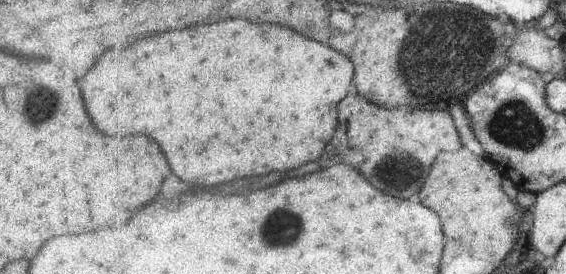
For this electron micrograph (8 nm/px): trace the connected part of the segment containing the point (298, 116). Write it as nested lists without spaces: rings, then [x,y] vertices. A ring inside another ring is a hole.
[[[224,20],[218,24],[210,24],[210,26],[196,26],[196,28],[188,28],[188,30],[176,30],[176,32],[148,36],[148,38],[134,42],[128,50],[106,50],[96,60],[96,64],[86,72],[86,76],[82,78],[80,94],[82,94],[82,100],[86,102],[86,112],[88,112],[96,130],[100,130],[106,136],[146,134],[146,136],[154,138],[156,142],[160,142],[160,148],[164,150],[164,156],[168,158],[168,162],[172,162],[172,172],[178,174],[178,178],[198,184],[198,186],[202,186],[202,184],[208,186],[208,184],[232,182],[236,178],[252,178],[252,176],[262,176],[262,174],[270,174],[270,172],[290,170],[290,168],[298,168],[302,164],[318,160],[322,156],[324,148],[328,146],[328,142],[336,134],[338,104],[342,102],[342,98],[346,98],[350,94],[350,88],[354,82],[355,64],[345,54],[332,47],[328,48],[328,46],[322,46],[314,40],[308,40],[288,27],[270,26],[270,23],[256,26],[246,20]]]

